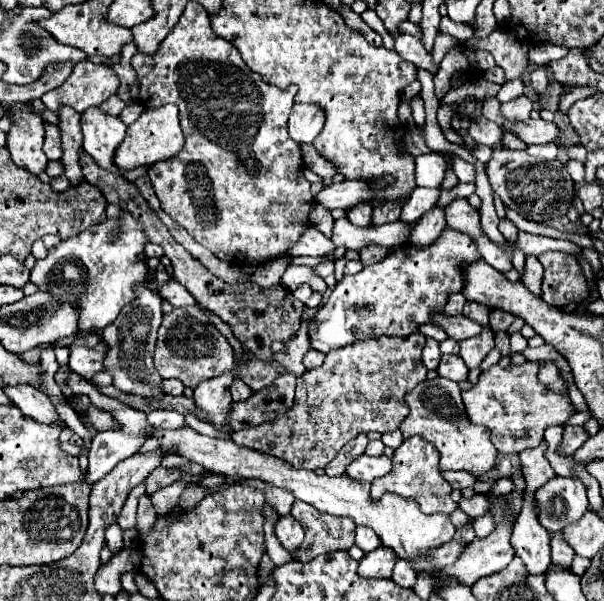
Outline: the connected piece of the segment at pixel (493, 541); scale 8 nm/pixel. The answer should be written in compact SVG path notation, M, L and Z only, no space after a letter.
M506 504L504 518L500 524L496 524L494 532L486 538L476 538L470 542L456 564L446 568L448 574L456 574L456 578L464 578L464 582L474 584L488 574L504 570L516 554L510 544L512 528L512 508Z

